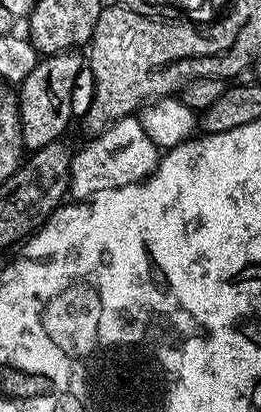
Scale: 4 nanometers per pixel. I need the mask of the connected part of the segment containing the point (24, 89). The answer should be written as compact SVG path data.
M80 50L60 51L38 58L35 69L31 69L31 73L19 85L16 92L17 112L21 115L21 136L30 152L58 142L62 138L60 135L68 129L69 122L74 122L71 88L82 69L83 55Z

